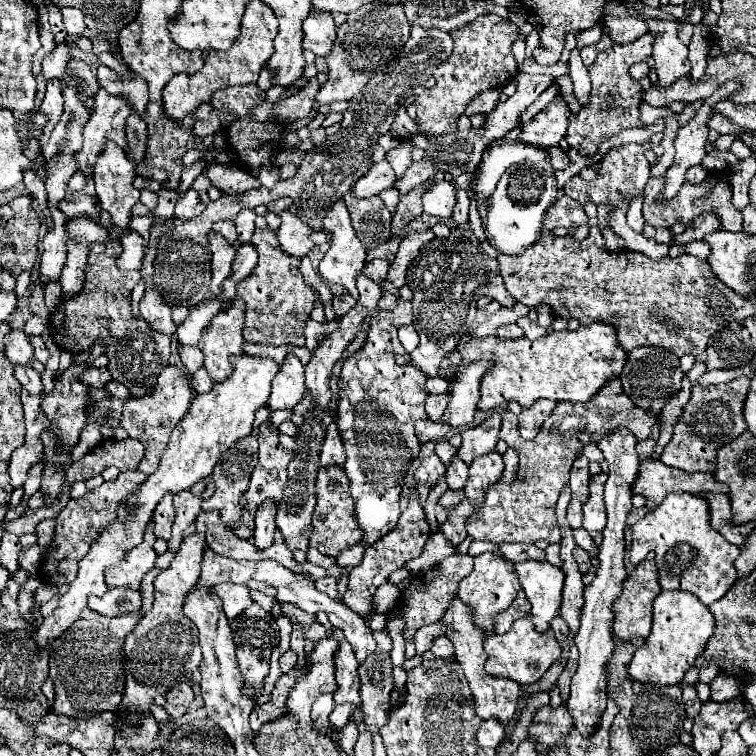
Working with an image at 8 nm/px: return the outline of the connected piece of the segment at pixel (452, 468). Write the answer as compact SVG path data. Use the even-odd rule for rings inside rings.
M455 456L453 462L449 464L445 478L447 478L447 484L449 484L451 490L463 490L465 488L465 484L467 484L467 466L459 456Z

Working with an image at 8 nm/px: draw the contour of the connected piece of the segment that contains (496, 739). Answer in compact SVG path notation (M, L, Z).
M489 718L477 730L477 742L483 750L493 750L503 740L503 724L495 718Z

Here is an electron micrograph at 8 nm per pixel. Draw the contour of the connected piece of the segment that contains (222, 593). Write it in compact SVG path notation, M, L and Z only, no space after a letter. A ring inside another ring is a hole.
M217 584L211 592L223 600L223 610L229 620L235 620L251 604L249 588L243 584Z

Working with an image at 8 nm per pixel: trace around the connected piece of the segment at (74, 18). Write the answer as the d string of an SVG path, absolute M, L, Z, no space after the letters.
M61 8L63 20L65 20L65 28L69 36L81 36L85 32L85 20L83 20L83 12L77 8Z

